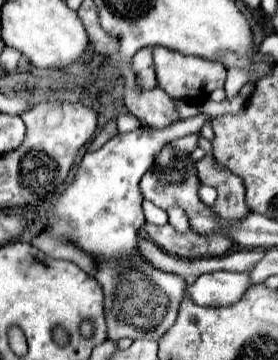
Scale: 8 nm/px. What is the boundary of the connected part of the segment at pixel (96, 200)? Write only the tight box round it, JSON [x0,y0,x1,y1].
[48,116,208,340]

